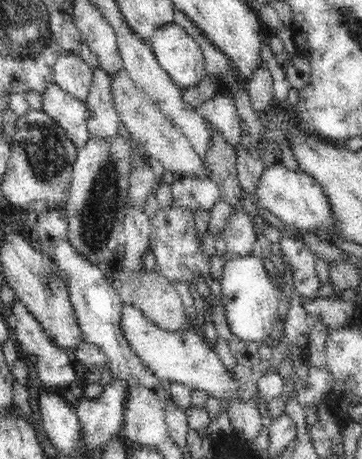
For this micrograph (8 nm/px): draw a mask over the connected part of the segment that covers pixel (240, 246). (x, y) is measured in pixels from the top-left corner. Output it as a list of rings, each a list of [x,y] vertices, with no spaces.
[[[237,211],[230,215],[221,234],[226,242],[230,256],[247,256],[252,254],[257,233],[251,223],[251,215],[246,211]]]

